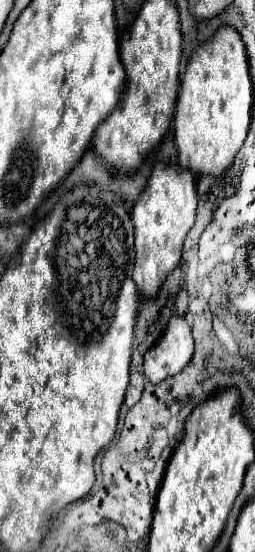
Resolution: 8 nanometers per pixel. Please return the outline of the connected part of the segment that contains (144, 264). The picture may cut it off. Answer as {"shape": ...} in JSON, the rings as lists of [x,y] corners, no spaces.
{"shape":[[[154,165],[152,175],[132,209],[134,221],[134,283],[142,297],[156,297],[166,275],[178,265],[182,243],[196,217],[196,175],[182,171],[178,165]]]}

